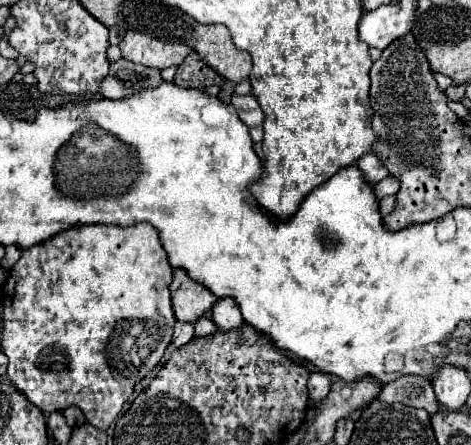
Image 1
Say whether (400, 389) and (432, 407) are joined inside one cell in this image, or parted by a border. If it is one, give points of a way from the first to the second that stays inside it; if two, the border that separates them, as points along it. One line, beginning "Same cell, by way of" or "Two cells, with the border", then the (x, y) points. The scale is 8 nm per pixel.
Same cell, by way of (405, 399)

